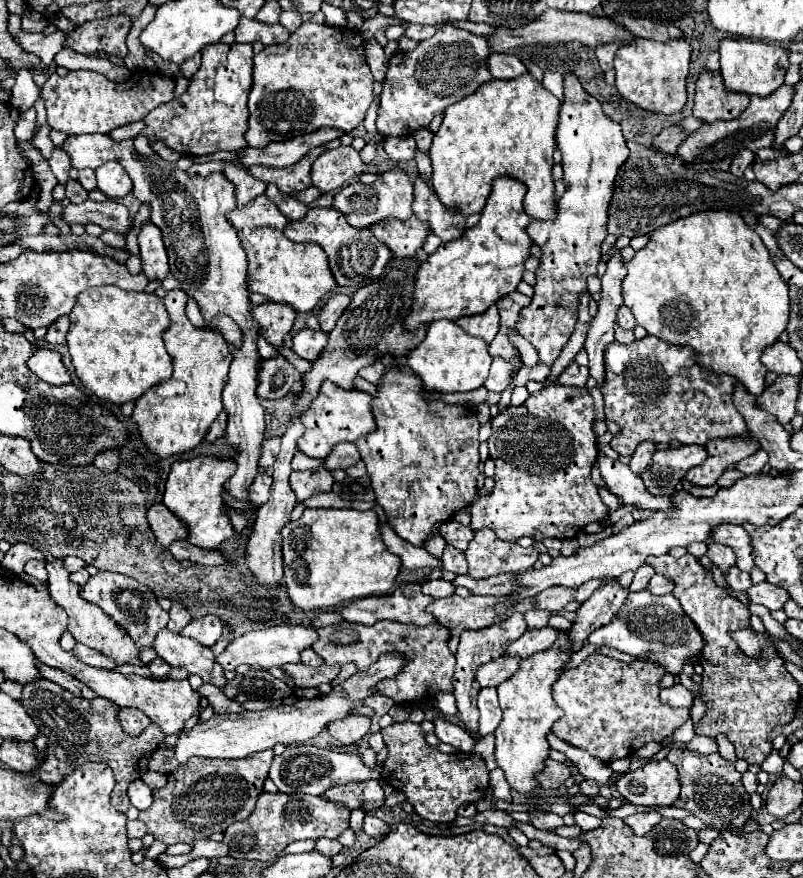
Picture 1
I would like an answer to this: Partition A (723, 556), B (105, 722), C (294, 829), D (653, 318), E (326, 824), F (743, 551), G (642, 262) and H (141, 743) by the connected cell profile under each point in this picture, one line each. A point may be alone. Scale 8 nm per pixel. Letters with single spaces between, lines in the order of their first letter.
A
B H
C E
D G
F

